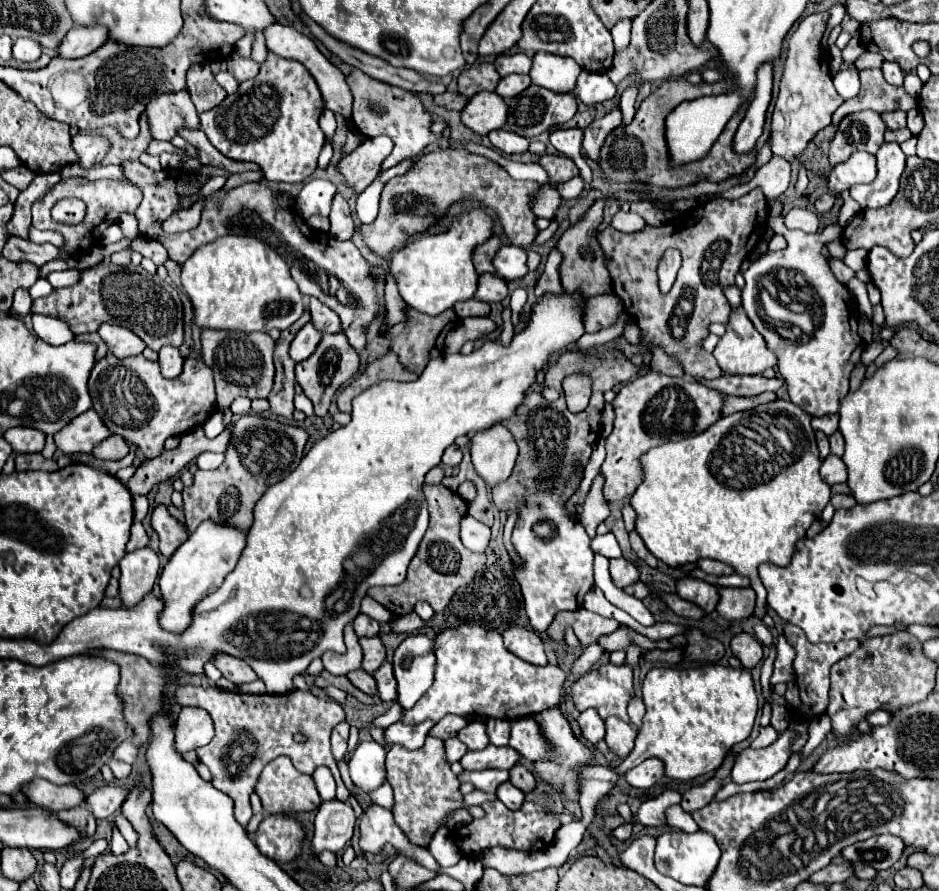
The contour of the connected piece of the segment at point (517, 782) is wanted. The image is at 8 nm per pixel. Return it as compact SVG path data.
M522 764L512 766L512 770L510 770L510 782L512 782L514 786L520 786L522 792L530 792L530 790L536 786L534 774L532 774L526 766L522 766Z

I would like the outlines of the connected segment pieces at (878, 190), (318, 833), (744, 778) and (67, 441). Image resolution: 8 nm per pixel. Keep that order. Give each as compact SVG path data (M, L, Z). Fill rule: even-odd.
M884 142L876 152L878 160L878 176L870 184L858 184L850 188L850 196L866 210L866 208L882 208L892 202L898 192L898 182L904 172L906 156L900 144Z
M330 800L322 802L316 820L314 820L314 838L312 838L312 856L320 856L320 852L344 850L354 832L354 810L350 802Z
M786 728L780 738L760 750L746 748L738 754L736 764L732 768L732 782L744 784L754 780L766 780L774 776L778 770L782 770L792 754L792 742L796 740L796 732L792 728Z
M90 408L68 422L60 432L56 432L54 440L58 450L70 456L74 452L92 452L92 448L106 440L110 434L112 432L108 432L100 416Z

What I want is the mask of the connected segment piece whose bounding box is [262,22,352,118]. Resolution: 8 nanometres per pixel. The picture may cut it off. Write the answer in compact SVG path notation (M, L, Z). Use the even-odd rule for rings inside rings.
M274 22L272 26L266 26L262 30L262 34L264 34L264 40L266 40L268 52L274 52L274 54L278 54L282 58L298 60L298 62L302 62L306 66L306 70L314 76L316 84L322 90L322 98L324 98L326 108L330 108L332 112L340 112L344 118L352 116L352 94L350 94L350 88L346 84L346 76L316 48L316 44L308 36L296 32L292 26L284 26L284 24L278 24L278 22Z

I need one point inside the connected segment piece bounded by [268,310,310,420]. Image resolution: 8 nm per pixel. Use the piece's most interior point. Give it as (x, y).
(281, 400)

